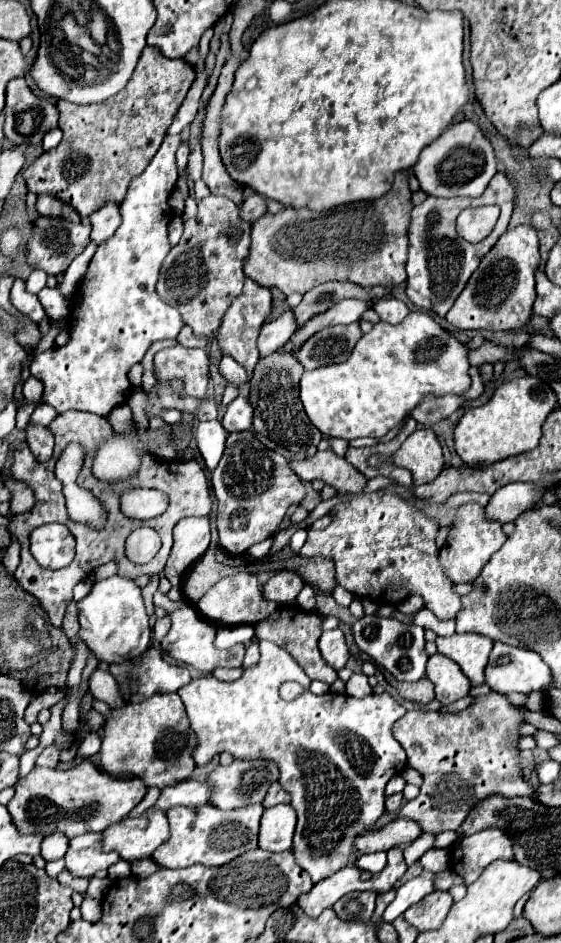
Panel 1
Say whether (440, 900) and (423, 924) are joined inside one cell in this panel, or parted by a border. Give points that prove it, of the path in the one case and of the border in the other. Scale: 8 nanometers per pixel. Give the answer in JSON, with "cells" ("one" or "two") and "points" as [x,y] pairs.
{"cells":"one","points":[[431,911]]}

